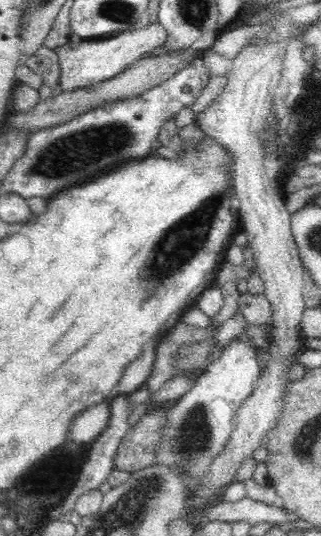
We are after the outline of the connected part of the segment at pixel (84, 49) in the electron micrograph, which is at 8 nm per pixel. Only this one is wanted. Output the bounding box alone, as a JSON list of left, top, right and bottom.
[55,21,170,92]

